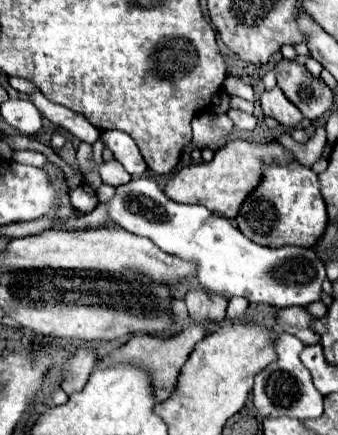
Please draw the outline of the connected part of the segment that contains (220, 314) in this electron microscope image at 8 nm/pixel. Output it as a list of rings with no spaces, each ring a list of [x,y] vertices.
[[[190,289],[186,293],[186,305],[190,311],[190,317],[194,321],[224,321],[226,319],[226,309],[228,309],[228,299],[218,295],[218,293],[208,293],[206,289]]]

